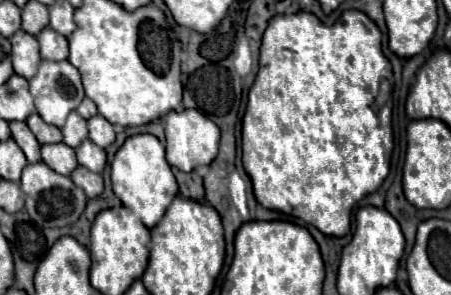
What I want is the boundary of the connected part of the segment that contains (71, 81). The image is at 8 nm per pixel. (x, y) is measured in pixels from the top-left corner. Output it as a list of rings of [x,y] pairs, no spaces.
[[[43,60],[37,74],[29,80],[29,86],[39,116],[57,128],[63,128],[67,114],[85,98],[81,74],[67,60]]]

